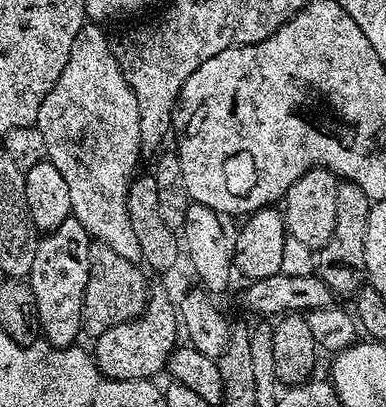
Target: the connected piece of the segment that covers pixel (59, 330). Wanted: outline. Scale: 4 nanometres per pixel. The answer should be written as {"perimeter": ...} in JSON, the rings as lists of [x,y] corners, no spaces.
{"perimeter":[[[72,215],[64,219],[62,226],[37,239],[34,266],[30,266],[26,279],[34,290],[43,339],[56,348],[71,348],[82,336],[82,302],[86,278],[90,278],[93,251],[88,232]]]}

